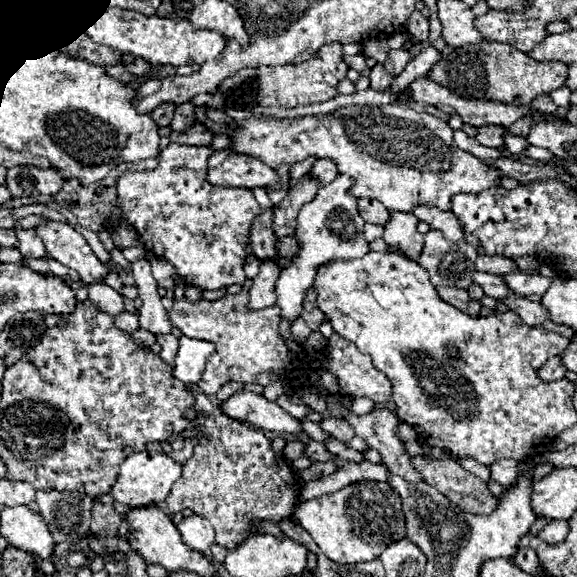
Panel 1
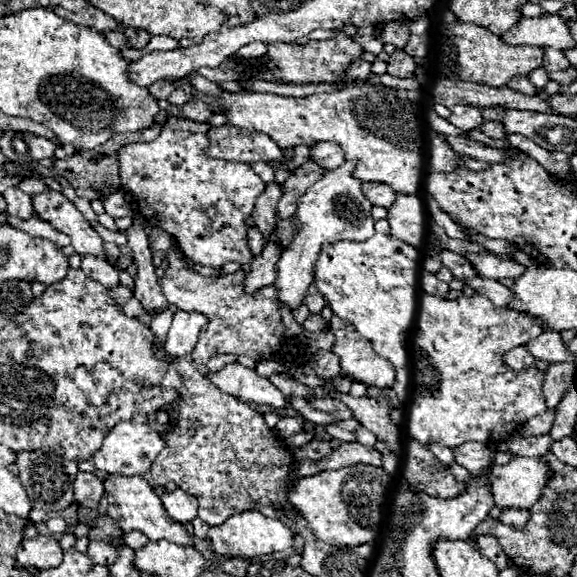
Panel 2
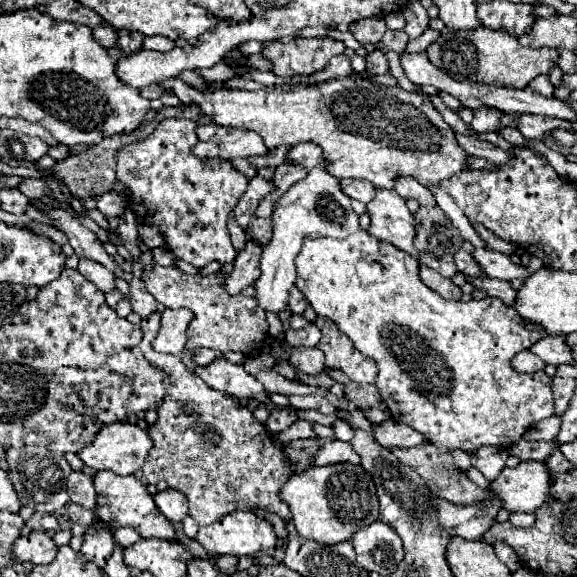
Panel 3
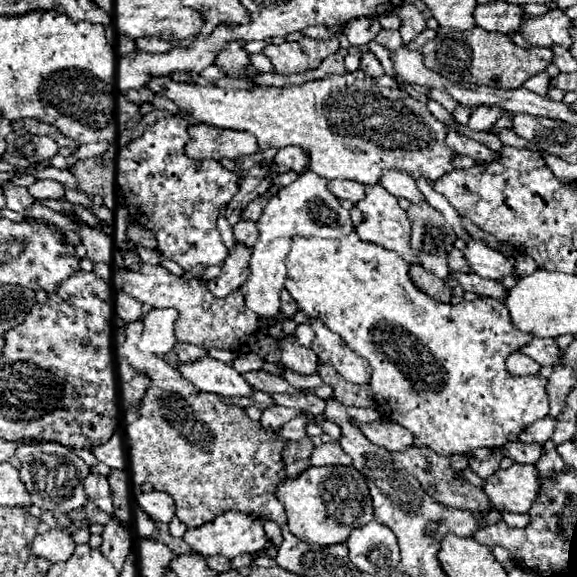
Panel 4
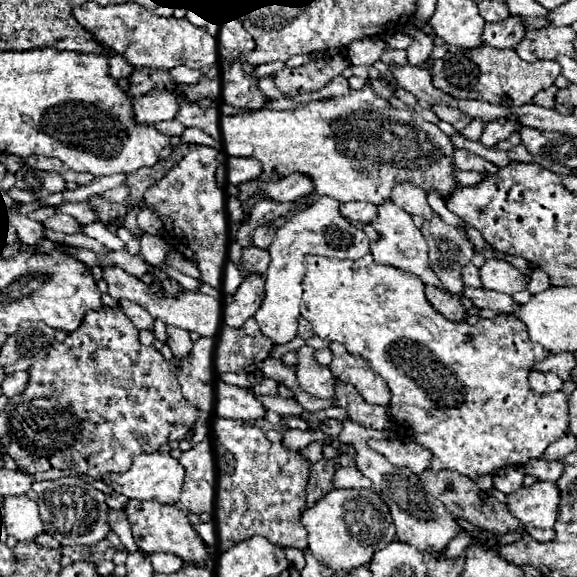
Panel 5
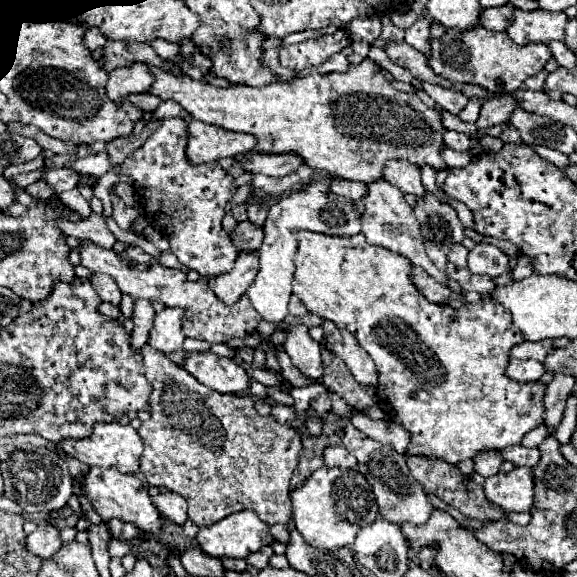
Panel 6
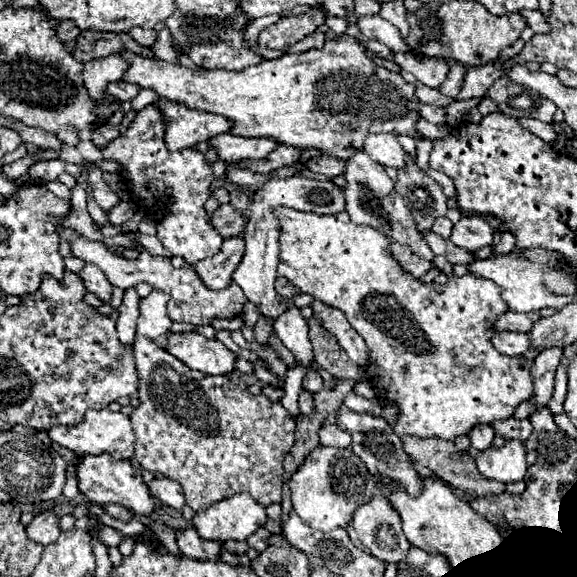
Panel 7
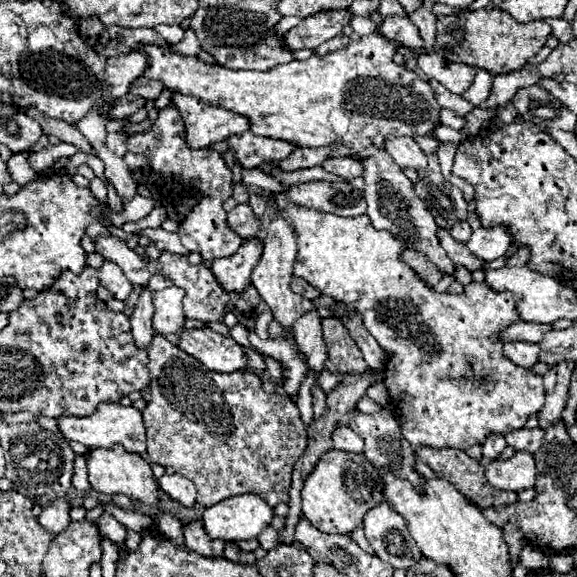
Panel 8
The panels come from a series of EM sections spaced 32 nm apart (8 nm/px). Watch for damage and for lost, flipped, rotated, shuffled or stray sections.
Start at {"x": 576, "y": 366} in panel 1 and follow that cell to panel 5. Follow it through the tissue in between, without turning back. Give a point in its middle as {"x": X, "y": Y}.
{"x": 563, "y": 365}

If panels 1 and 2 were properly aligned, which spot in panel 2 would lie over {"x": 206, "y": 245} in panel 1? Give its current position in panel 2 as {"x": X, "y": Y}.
{"x": 208, "y": 220}

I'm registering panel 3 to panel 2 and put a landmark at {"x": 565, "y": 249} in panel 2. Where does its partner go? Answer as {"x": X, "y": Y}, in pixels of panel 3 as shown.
{"x": 574, "y": 251}

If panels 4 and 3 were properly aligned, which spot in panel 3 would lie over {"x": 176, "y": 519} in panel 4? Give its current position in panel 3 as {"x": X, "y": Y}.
{"x": 189, "y": 519}

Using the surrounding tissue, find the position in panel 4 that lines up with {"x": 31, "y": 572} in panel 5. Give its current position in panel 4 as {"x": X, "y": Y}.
{"x": 7, "y": 537}

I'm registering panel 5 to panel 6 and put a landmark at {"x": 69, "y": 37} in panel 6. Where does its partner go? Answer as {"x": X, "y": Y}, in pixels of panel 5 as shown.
{"x": 90, "y": 69}

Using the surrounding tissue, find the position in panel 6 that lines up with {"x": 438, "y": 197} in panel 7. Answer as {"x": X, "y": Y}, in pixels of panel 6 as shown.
{"x": 454, "y": 223}

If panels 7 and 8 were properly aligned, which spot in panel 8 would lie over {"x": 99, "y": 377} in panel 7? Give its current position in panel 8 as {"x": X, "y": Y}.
{"x": 114, "y": 371}

